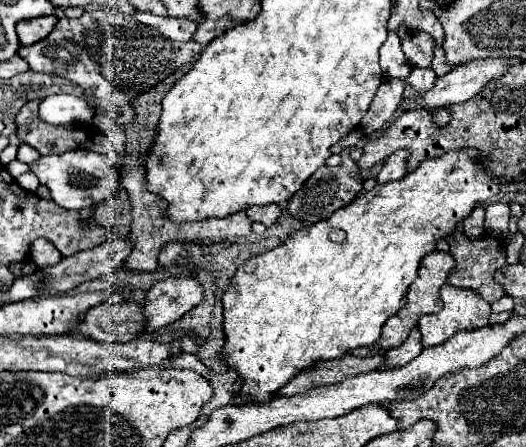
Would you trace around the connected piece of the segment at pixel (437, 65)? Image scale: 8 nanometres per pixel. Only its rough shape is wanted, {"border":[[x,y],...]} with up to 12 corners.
{"border":[[443,49],[435,51],[433,71],[445,75],[451,67],[445,63]]}

